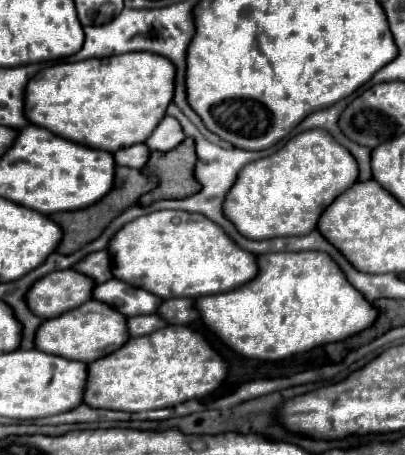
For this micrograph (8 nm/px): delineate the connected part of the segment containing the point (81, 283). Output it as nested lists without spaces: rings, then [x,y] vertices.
[[[59,270],[37,280],[27,292],[29,308],[41,318],[55,318],[93,298],[95,282],[77,270]]]

